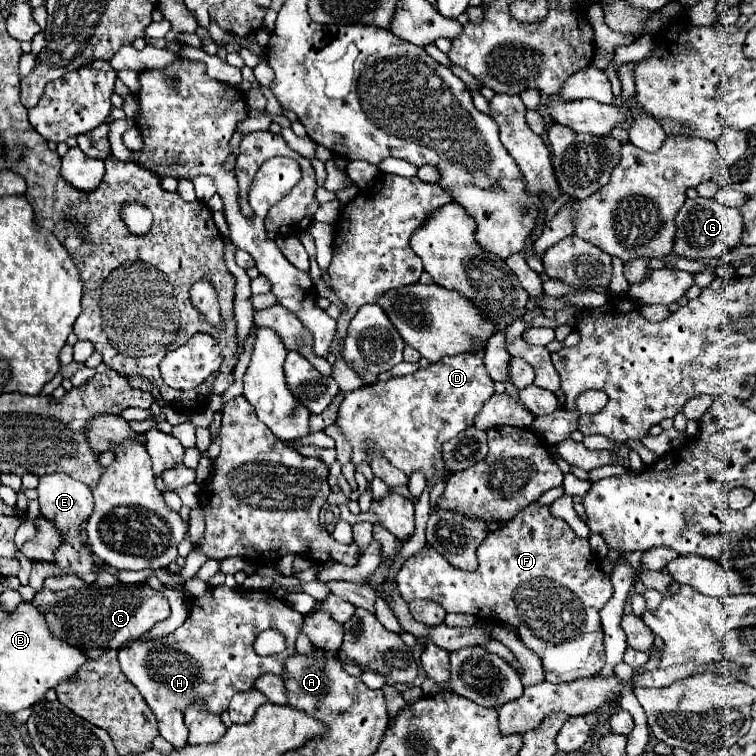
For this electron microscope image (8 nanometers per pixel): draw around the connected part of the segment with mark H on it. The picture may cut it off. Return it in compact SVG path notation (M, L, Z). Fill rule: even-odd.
M219 585L219 587L207 589L203 595L195 597L191 601L189 615L187 615L185 623L181 627L177 627L173 633L169 633L165 637L157 637L157 639L135 641L129 647L119 649L117 659L119 659L121 671L125 673L125 677L139 689L139 693L143 695L143 699L147 701L151 711L155 713L155 717L159 721L161 737L167 739L175 749L181 749L187 745L187 727L183 723L185 709L195 699L201 699L205 703L203 707L209 713L221 715L223 711L227 711L231 697L237 691L251 689L255 685L257 677L261 677L265 673L285 675L285 661L287 661L287 657L297 653L295 637L301 633L301 627L303 627L303 615L297 613L295 609L291 609L291 605L287 601L275 597L275 593L249 591L249 589L243 589L243 593L241 593L241 591L229 589L227 585ZM269 627L287 627L287 651L279 653L279 655L261 657L255 653L253 643L255 643L257 635Z

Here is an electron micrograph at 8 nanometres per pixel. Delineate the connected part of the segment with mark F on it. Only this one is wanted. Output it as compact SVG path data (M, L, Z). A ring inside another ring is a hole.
M529 505L521 509L507 525L489 533L477 547L479 567L473 573L455 569L433 549L425 545L413 557L409 557L397 573L397 585L405 601L429 599L439 603L447 613L467 613L495 623L507 623L517 629L519 639L535 651L543 661L545 679L549 683L569 683L581 677L597 675L605 665L603 633L599 611L613 595L609 577L599 569L599 561L593 555L589 541L579 539L571 527L557 517L551 517L549 507Z

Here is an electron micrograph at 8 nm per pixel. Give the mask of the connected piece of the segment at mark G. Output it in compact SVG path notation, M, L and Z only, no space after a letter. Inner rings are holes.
M687 199L675 217L675 245L673 255L687 259L719 259L723 253L731 251L743 235L743 217L737 209L721 205L717 199Z

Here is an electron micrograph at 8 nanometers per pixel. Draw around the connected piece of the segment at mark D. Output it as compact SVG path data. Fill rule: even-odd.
M449 355L411 375L391 377L389 381L363 385L347 393L339 407L337 427L353 447L351 463L355 467L369 463L369 441L403 473L411 475L413 471L423 469L425 477L431 479L435 469L447 471L441 461L441 445L473 425L477 411L493 393L493 379L485 371L481 355Z

